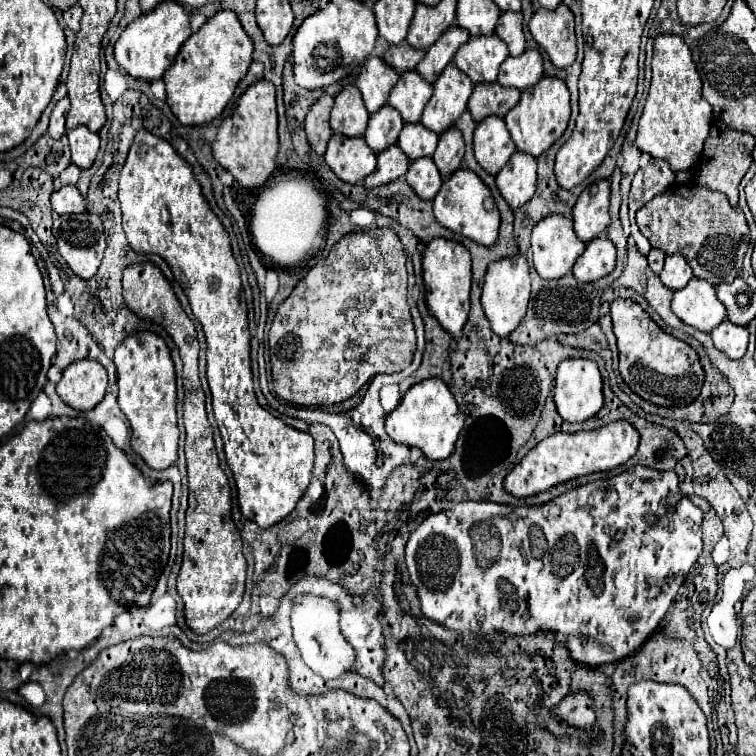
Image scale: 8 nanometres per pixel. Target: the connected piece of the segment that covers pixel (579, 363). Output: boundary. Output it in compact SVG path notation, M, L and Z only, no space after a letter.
M570 358L564 360L558 366L556 374L556 386L554 386L554 402L558 408L558 414L566 422L584 422L600 412L604 406L604 394L602 394L602 376L594 360L588 358Z

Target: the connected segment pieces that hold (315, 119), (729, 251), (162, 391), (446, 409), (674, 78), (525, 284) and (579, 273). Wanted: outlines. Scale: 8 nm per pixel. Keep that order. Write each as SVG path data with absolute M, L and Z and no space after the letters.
M324 94L308 112L306 116L306 122L304 122L304 130L306 130L306 136L308 136L308 144L312 146L312 150L316 154L324 154L326 152L326 144L332 136L332 128L330 128L330 110L332 110L332 104L334 104L334 98Z
M674 184L668 192L662 192L656 200L644 204L644 208L636 212L636 222L652 248L660 248L666 254L682 254L690 262L694 276L700 276L714 286L732 282L742 268L750 230L744 212L738 206L730 206L722 192L712 192L710 188L696 184Z
M136 332L116 348L114 364L118 370L118 404L132 428L132 450L154 470L172 466L178 458L176 376L166 342L152 332Z
M428 378L414 384L398 408L386 416L386 432L388 436L406 446L418 446L428 460L446 460L456 446L458 434L464 426L464 414L460 412L452 392L440 378Z
M660 34L654 40L652 84L638 122L636 146L652 158L664 158L674 172L690 170L700 158L712 126L712 108L702 98L702 82L692 62L692 52L676 34Z
M522 254L496 260L488 266L484 288L482 288L482 306L492 330L500 338L506 338L510 332L518 328L520 320L526 314L528 298L530 298L530 274L528 274L528 262Z
M606 236L594 238L584 254L574 262L572 274L580 282L596 282L610 274L616 264L616 246Z

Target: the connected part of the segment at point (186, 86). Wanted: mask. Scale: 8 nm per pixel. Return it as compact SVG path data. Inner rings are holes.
M222 10L206 20L180 48L174 64L164 74L166 102L182 124L206 124L222 114L238 82L252 62L252 40L232 10Z

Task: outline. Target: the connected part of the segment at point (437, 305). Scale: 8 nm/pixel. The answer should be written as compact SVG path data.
M434 238L424 252L422 268L424 268L426 304L430 312L440 322L440 326L444 326L448 334L458 338L470 312L470 284L472 284L470 252L460 242L446 240L446 238Z

